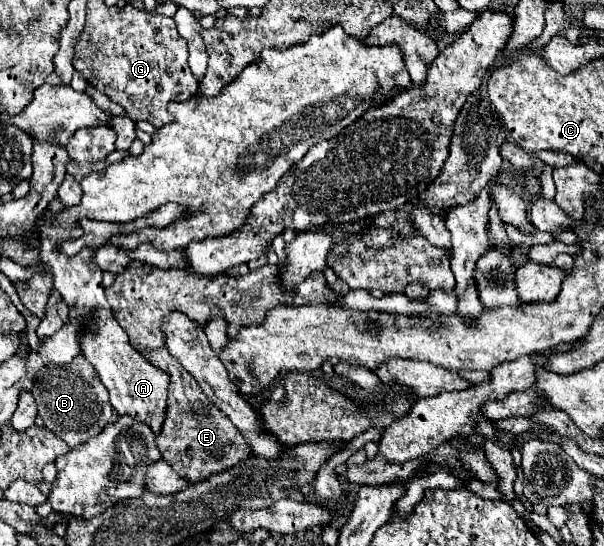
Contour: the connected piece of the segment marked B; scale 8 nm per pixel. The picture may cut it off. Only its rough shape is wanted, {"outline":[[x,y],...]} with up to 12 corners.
{"outline":[[82,357],[44,367],[38,415],[72,449],[118,419]]}

